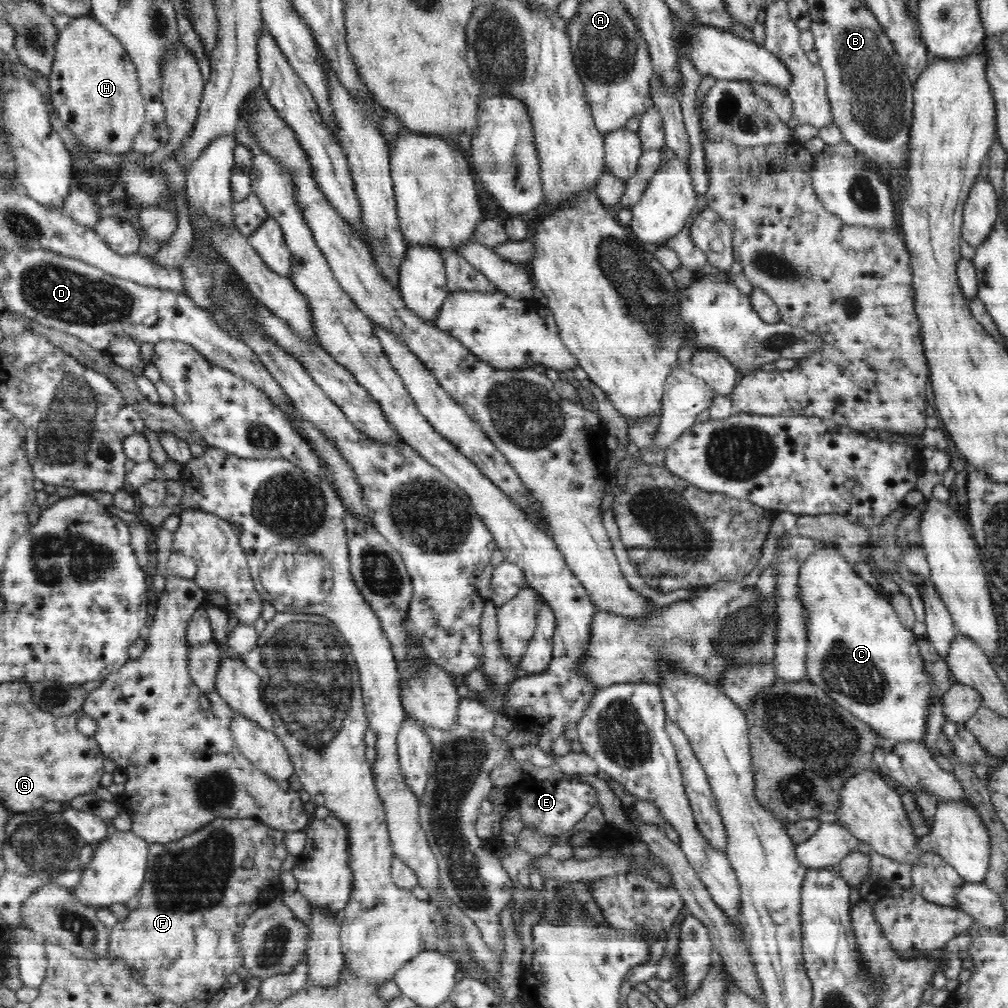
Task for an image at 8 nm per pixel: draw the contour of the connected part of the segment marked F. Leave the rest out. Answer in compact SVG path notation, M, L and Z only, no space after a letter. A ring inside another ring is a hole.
M217 818L210 824L204 825L199 831L185 836L169 843L149 843L149 853L147 861L147 871L145 872L144 882L141 884L138 898L138 907L131 910L122 922L110 929L109 933L109 951L116 959L122 959L132 969L142 972L142 982L152 994L158 994L161 1000L172 1001L173 1003L183 1005L188 1000L206 1000L215 1002L223 998L222 986L226 984L227 976L230 974L240 974L240 978L246 978L244 973L244 961L241 950L241 933L245 920L253 914L255 910L270 902L270 900L282 894L282 885L280 885L280 876L284 872L284 861L288 856L287 848L283 840L286 838L284 831L277 831L262 824L257 819L229 819Z

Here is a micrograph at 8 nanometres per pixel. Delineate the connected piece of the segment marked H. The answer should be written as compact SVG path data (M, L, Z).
M80 16L71 18L68 25L59 32L58 43L55 44L55 60L51 66L51 74L49 76L49 87L51 92L51 103L56 109L56 113L64 126L70 129L70 133L78 139L83 146L90 148L96 152L114 152L120 154L120 152L128 152L133 150L133 141L135 137L140 133L141 127L144 125L145 118L145 101L142 97L140 90L140 83L137 73L136 65L132 62L128 51L124 48L124 45L113 35L103 24L100 24L93 16Z

